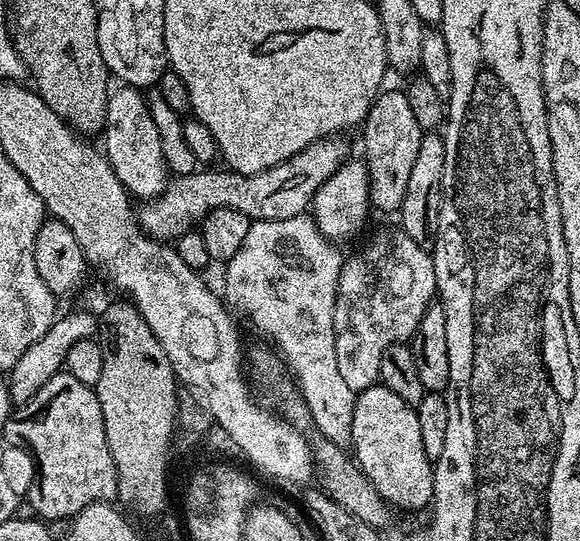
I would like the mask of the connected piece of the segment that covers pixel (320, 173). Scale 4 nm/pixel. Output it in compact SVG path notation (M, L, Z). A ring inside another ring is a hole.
M321 138L316 143L306 146L306 150L294 154L286 162L282 162L278 166L270 166L258 174L242 174L231 170L223 170L224 172L197 170L185 176L169 179L163 193L152 199L145 199L140 204L142 205L141 208L139 205L138 219L140 227L153 240L172 242L184 232L193 231L211 212L223 208L238 210L238 214L246 214L251 221L281 220L282 218L303 216L309 211L312 199L315 198L315 192L319 187L349 159L348 144L340 139L344 138Z

